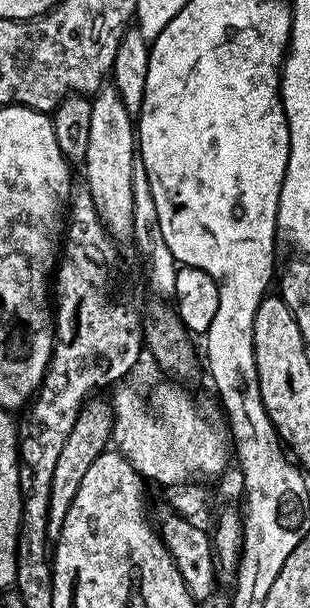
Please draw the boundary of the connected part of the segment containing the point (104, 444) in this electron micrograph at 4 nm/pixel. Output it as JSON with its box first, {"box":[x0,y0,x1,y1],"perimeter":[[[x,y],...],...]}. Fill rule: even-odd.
{"box":[47,399,113,542],"perimeter":[[[97,399],[86,400],[79,410],[75,426],[71,426],[71,434],[67,434],[67,442],[63,442],[63,450],[55,465],[55,474],[51,478],[51,499],[47,505],[47,534],[53,542],[61,537],[67,510],[71,510],[75,494],[79,494],[79,485],[83,483],[91,462],[95,462],[99,454],[106,452],[113,438],[113,405],[108,399]]]}

